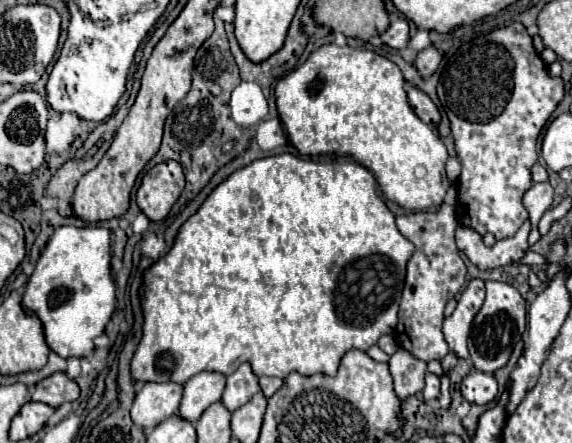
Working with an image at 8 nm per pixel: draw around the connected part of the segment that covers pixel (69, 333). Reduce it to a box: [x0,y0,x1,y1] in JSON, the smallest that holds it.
[22,226,116,358]

